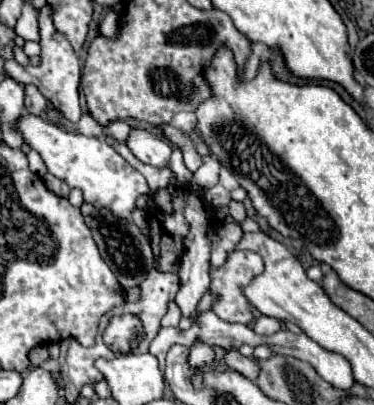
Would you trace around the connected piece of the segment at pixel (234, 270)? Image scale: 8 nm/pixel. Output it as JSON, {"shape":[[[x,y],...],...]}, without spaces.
{"shape":[[[241,249],[231,251],[221,267],[209,267],[209,275],[211,275],[211,295],[217,297],[217,301],[211,305],[211,311],[213,311],[219,319],[223,319],[223,321],[251,325],[251,323],[255,321],[255,315],[253,315],[253,309],[251,309],[251,303],[249,303],[249,301],[245,299],[245,295],[243,295],[243,289],[245,289],[259,273],[263,273],[263,269],[265,269],[265,263],[263,263],[263,259],[261,259],[259,253],[241,251]]]}

